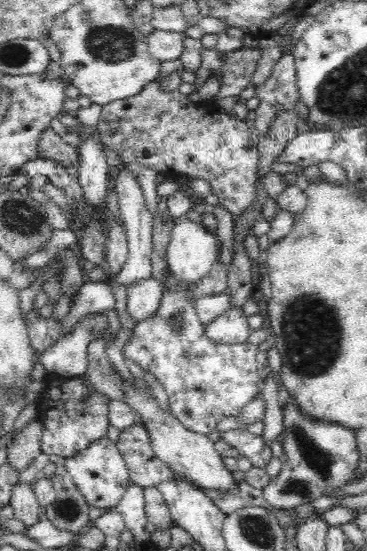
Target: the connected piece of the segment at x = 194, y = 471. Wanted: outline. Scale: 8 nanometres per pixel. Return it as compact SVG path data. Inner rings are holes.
M127 384L123 402L141 416L141 420L151 436L149 446L155 455L169 466L171 471L189 479L193 485L199 486L199 489L231 491L236 488L237 482L233 479L233 472L226 468L222 457L216 452L213 442L209 441L207 435L187 430L173 414L163 414L161 408L155 404L155 400L151 396L147 396L147 392L141 388L141 384L139 384L139 390L135 390L131 384Z

